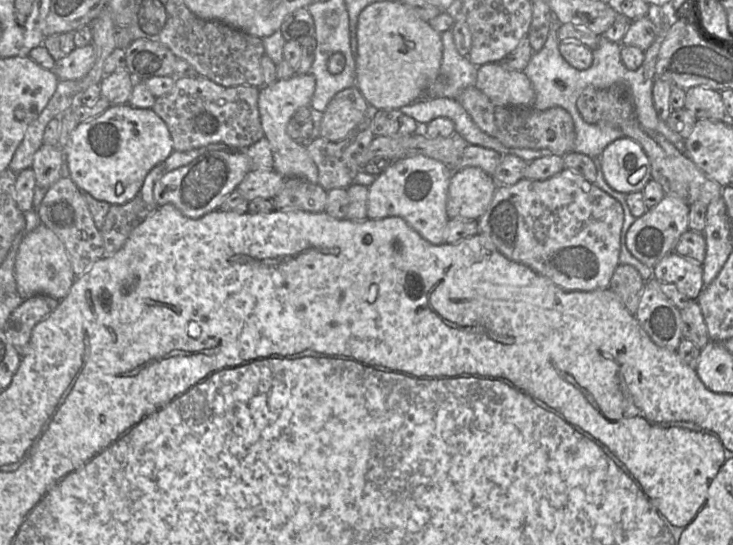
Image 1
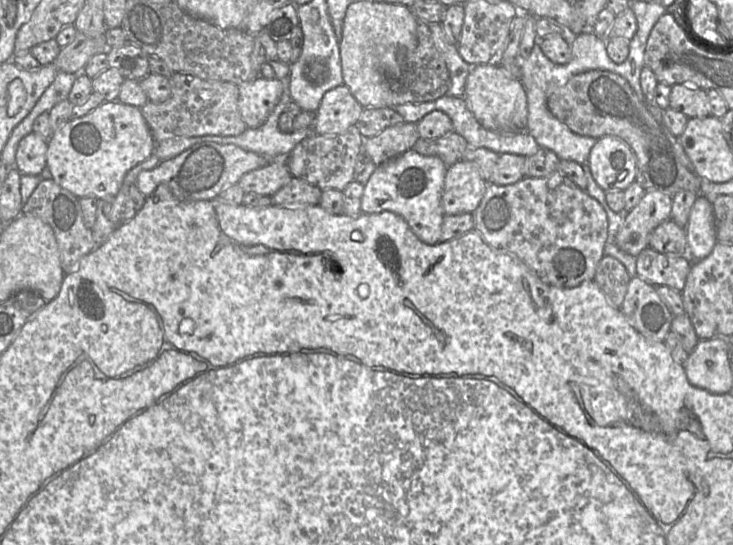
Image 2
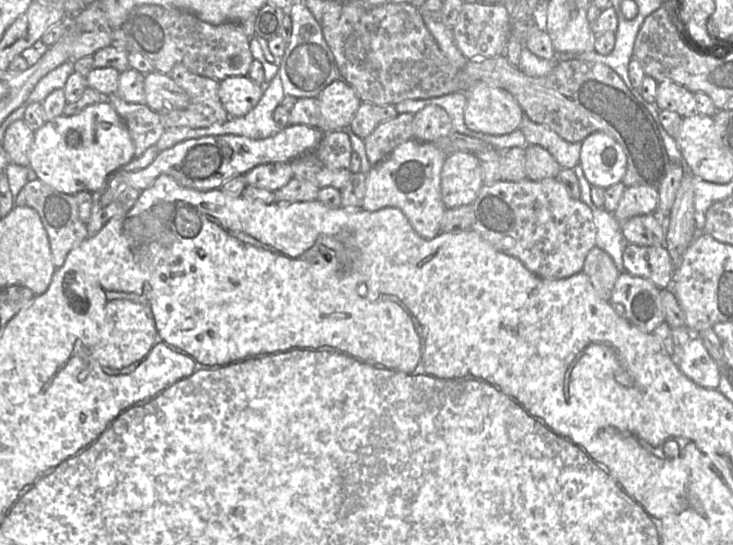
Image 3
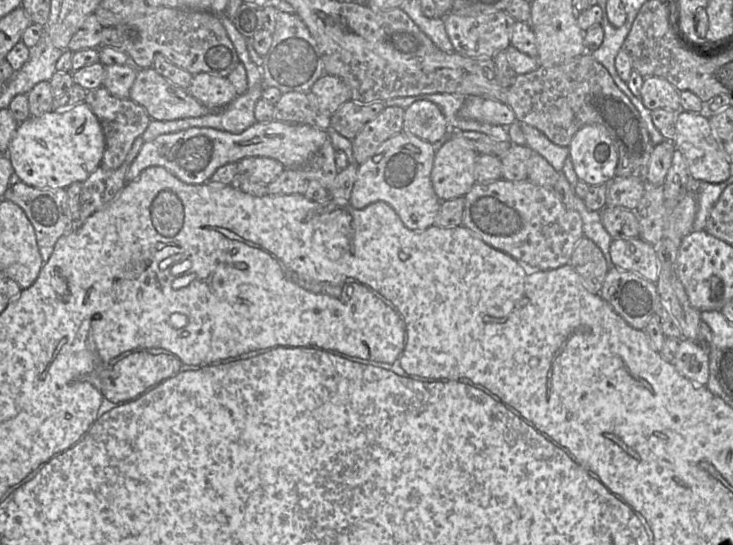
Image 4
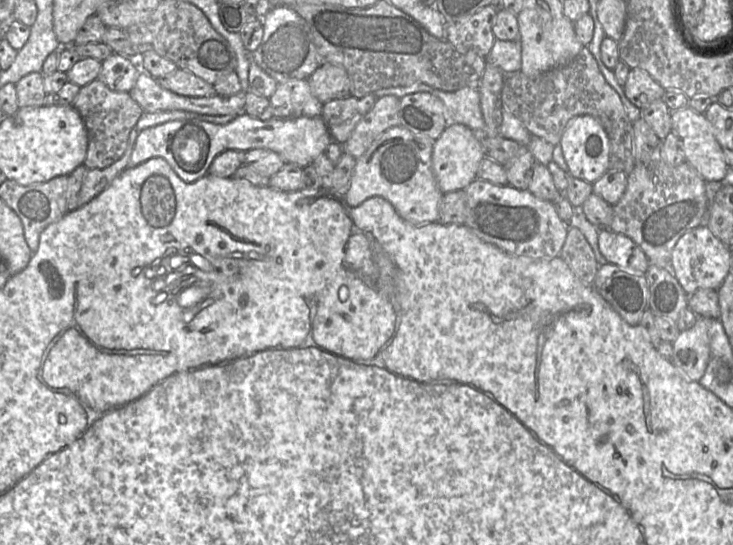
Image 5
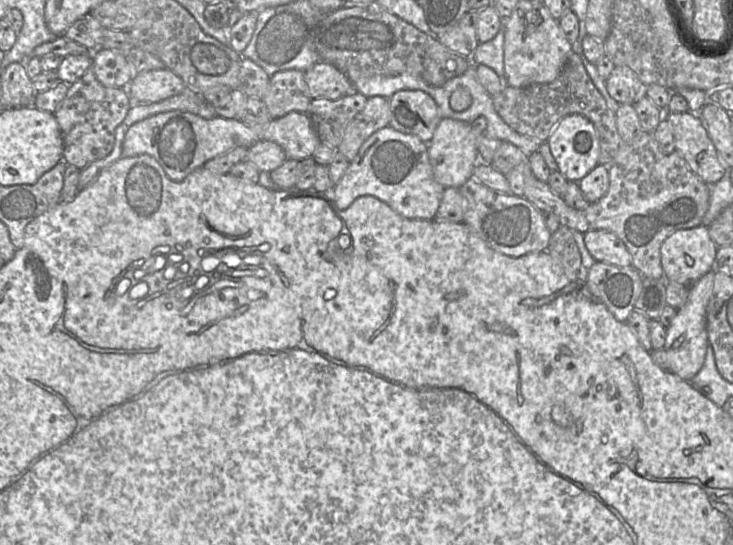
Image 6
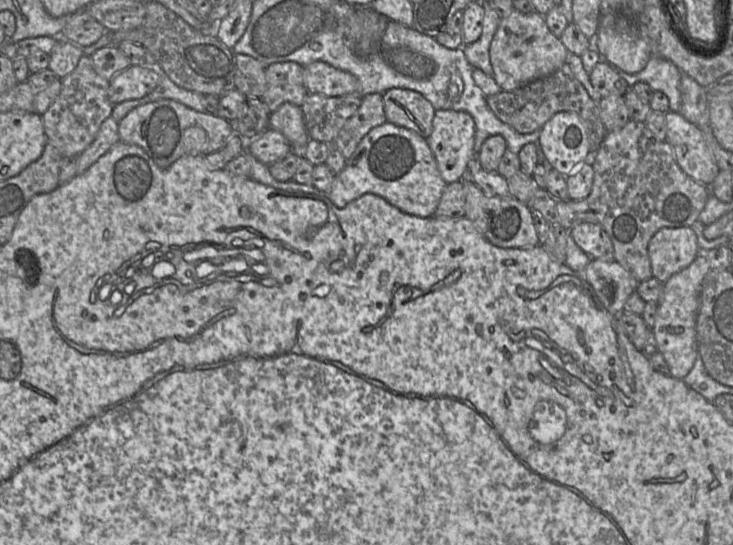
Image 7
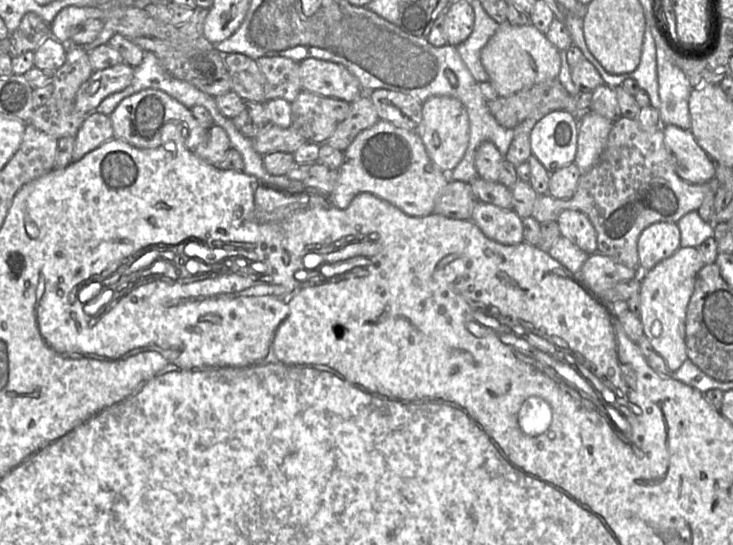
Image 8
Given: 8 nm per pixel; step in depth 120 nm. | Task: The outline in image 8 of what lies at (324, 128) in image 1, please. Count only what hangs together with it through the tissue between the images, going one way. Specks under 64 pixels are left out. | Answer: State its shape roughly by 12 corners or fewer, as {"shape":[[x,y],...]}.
{"shape":[[299,62],[302,89],[353,103],[364,93],[342,64]]}

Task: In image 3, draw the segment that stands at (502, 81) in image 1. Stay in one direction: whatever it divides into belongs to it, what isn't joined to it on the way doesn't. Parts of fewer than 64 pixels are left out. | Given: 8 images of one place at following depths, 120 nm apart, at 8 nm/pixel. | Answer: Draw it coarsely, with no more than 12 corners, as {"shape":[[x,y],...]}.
{"shape":[[479,82],[467,98],[470,130],[499,136],[524,112],[508,91]]}

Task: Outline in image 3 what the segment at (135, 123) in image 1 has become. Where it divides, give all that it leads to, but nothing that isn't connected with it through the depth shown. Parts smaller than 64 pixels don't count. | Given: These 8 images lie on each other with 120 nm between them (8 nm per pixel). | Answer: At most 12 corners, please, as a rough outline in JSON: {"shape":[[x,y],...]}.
{"shape":[[106,100],[34,131],[29,180],[100,190],[135,157]]}

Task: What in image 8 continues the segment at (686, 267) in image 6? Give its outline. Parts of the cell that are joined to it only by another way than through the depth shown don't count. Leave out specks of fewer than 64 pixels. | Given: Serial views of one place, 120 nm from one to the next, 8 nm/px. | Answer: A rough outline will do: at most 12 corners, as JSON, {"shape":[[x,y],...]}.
{"shape":[[676,223],[645,228],[637,243],[640,273],[681,247]]}

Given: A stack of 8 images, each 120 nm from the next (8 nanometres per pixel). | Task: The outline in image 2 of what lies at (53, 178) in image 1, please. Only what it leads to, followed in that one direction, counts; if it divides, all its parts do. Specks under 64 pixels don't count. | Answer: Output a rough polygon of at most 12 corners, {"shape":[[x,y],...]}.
{"shape":[[32,131],[20,140],[14,167],[40,176],[47,139]]}

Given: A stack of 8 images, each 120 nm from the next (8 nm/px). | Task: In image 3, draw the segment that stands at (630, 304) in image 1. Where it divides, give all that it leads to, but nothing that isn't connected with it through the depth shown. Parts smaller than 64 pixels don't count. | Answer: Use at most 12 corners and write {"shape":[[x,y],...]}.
{"shape":[[594,246],[582,272],[610,301],[620,274],[611,256]]}

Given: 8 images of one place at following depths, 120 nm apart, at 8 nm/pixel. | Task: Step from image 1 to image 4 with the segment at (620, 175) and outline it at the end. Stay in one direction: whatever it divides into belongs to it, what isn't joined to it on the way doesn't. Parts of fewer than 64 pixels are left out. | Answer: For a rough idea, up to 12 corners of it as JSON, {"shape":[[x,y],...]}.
{"shape":[[600,124],[579,129],[569,146],[578,178],[615,177],[615,141]]}

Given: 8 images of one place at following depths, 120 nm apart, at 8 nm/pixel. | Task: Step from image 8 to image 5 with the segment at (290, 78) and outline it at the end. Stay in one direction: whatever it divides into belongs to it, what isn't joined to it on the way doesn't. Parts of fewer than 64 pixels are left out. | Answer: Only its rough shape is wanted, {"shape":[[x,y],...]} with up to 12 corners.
{"shape":[[308,79],[278,83],[274,118],[320,117]]}

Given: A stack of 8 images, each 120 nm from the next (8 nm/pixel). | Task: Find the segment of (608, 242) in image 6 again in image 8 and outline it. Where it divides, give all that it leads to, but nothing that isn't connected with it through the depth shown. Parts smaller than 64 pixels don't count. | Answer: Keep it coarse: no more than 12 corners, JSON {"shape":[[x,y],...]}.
{"shape":[[577,210],[556,220],[561,236],[588,255],[597,252],[597,234]]}

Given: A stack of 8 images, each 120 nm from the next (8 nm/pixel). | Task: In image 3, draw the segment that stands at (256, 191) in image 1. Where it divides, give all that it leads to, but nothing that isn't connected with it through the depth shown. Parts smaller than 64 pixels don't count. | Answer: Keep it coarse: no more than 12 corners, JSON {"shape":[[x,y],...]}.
{"shape":[[290,162],[257,165],[247,185],[274,192],[294,174]]}

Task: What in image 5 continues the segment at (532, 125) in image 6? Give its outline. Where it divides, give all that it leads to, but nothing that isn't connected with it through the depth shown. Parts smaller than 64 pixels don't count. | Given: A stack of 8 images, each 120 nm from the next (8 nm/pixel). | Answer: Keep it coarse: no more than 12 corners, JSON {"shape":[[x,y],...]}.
{"shape":[[588,47],[536,75],[505,74],[501,106],[560,143],[593,116],[609,169],[635,166],[633,123]]}

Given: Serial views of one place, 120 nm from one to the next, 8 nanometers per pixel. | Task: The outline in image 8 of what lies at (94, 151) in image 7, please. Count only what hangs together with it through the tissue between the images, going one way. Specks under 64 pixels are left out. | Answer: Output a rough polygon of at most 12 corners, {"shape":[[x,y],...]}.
{"shape":[[90,113],[75,137],[73,162],[113,137],[110,117]]}

